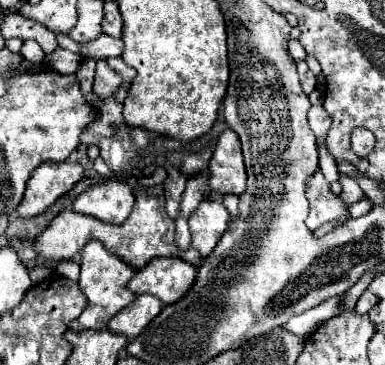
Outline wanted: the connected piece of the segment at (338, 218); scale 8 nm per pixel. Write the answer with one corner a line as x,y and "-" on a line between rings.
316,171
314,177
308,181
306,197
310,201
310,215
306,219
306,225
310,231
316,231
318,227
330,221
342,223
350,217
348,205
330,191
330,183
324,179
320,171

